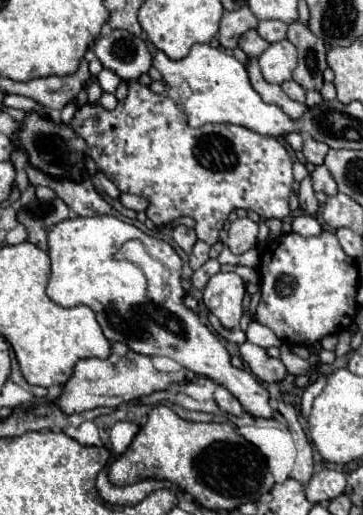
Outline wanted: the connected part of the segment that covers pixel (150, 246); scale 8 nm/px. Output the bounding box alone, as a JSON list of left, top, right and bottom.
[46,215,276,419]

